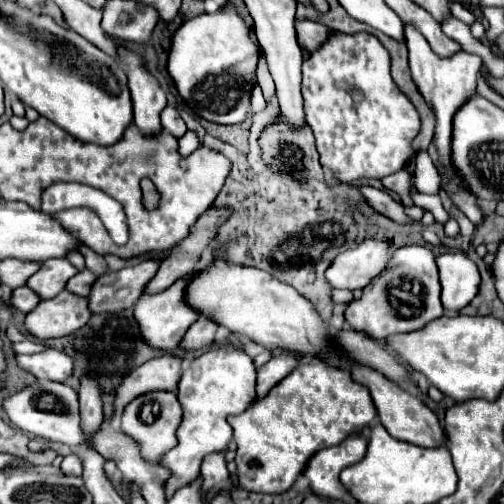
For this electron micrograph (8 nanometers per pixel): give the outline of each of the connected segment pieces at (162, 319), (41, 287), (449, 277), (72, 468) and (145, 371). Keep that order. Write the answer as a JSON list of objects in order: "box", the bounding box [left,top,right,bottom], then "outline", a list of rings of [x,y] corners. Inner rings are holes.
[{"box":[135,277,199,353],"outline":[[[181,277],[179,281],[175,281],[175,285],[167,287],[165,291],[151,295],[151,297],[141,297],[137,301],[135,321],[139,321],[139,331],[143,333],[143,341],[147,341],[149,347],[159,349],[163,353],[171,353],[177,347],[177,343],[181,341],[183,333],[189,329],[189,325],[199,319],[199,313],[195,309],[191,309],[183,299],[185,285],[187,285],[187,281]]]},{"box":[27,257,77,299],"outline":[[[65,257],[43,261],[39,267],[39,273],[29,277],[27,287],[31,291],[35,291],[41,299],[51,299],[65,289],[65,283],[75,273],[77,273],[77,269]]]},{"box":[437,255,479,311],"outline":[[[451,255],[437,257],[437,267],[441,275],[441,301],[447,311],[461,311],[475,297],[479,289],[479,271],[469,257]]]},{"box":[61,453,81,475],"outline":[[[71,453],[71,455],[67,455],[65,459],[63,459],[63,463],[61,463],[61,469],[63,469],[63,473],[67,473],[67,475],[81,475],[81,463],[79,463],[79,457],[75,455],[75,453]]]},{"box":[113,357,181,415],"outline":[[[157,357],[147,361],[145,365],[133,369],[127,377],[123,377],[119,389],[115,391],[113,409],[115,415],[121,415],[123,409],[143,393],[151,391],[173,391],[177,389],[177,381],[181,377],[181,359],[177,357]]]}]

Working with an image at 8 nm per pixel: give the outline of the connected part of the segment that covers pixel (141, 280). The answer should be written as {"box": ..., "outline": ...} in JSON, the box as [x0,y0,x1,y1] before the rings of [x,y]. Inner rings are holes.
{"box":[89,259,157,313],"outline":[[[147,259],[133,267],[99,275],[89,295],[91,313],[117,313],[133,307],[157,267],[157,261]]]}

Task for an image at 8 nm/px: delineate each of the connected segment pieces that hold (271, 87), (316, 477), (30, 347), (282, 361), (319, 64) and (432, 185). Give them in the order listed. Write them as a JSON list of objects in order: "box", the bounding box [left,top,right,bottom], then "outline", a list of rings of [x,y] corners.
[{"box":[257,47,276,101],"outline":[[[259,47],[259,62],[257,68],[257,80],[267,101],[276,97],[276,88],[265,59],[263,49]]]},{"box":[303,435,367,499],"outline":[[[351,435],[341,445],[317,451],[305,465],[303,477],[309,481],[309,487],[319,497],[345,499],[347,491],[339,483],[339,473],[359,463],[367,451],[365,435]]]},{"box":[11,339,45,353],"outline":[[[25,339],[25,341],[17,341],[17,343],[11,343],[11,347],[13,347],[15,353],[37,353],[37,351],[45,349],[41,343],[33,343],[33,341],[29,341],[29,339]]]},{"box":[255,355,297,399],"outline":[[[287,355],[271,357],[271,361],[257,371],[257,385],[255,385],[257,399],[263,399],[271,387],[275,387],[281,379],[285,379],[293,371],[295,365],[297,365],[295,357],[287,357]]]},{"box":[303,31,419,183],"outline":[[[333,31],[311,57],[303,63],[303,111],[311,127],[321,155],[321,165],[329,167],[343,183],[357,179],[383,179],[403,169],[413,153],[411,139],[419,131],[419,115],[411,101],[399,91],[389,75],[389,53],[377,37],[369,33],[341,33]]]},{"box":[415,151,441,193],"outline":[[[419,151],[417,153],[417,167],[415,167],[415,187],[421,191],[421,193],[439,193],[439,187],[441,185],[441,179],[439,179],[439,173],[429,157],[427,151]]]}]

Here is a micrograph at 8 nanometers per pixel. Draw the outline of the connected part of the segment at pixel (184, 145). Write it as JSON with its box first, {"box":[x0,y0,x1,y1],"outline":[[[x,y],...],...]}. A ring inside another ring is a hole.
{"box":[179,131,199,153],"outline":[[[193,131],[185,133],[181,139],[179,139],[179,153],[187,153],[187,151],[195,151],[199,147],[199,141],[197,141],[197,135]]]}

